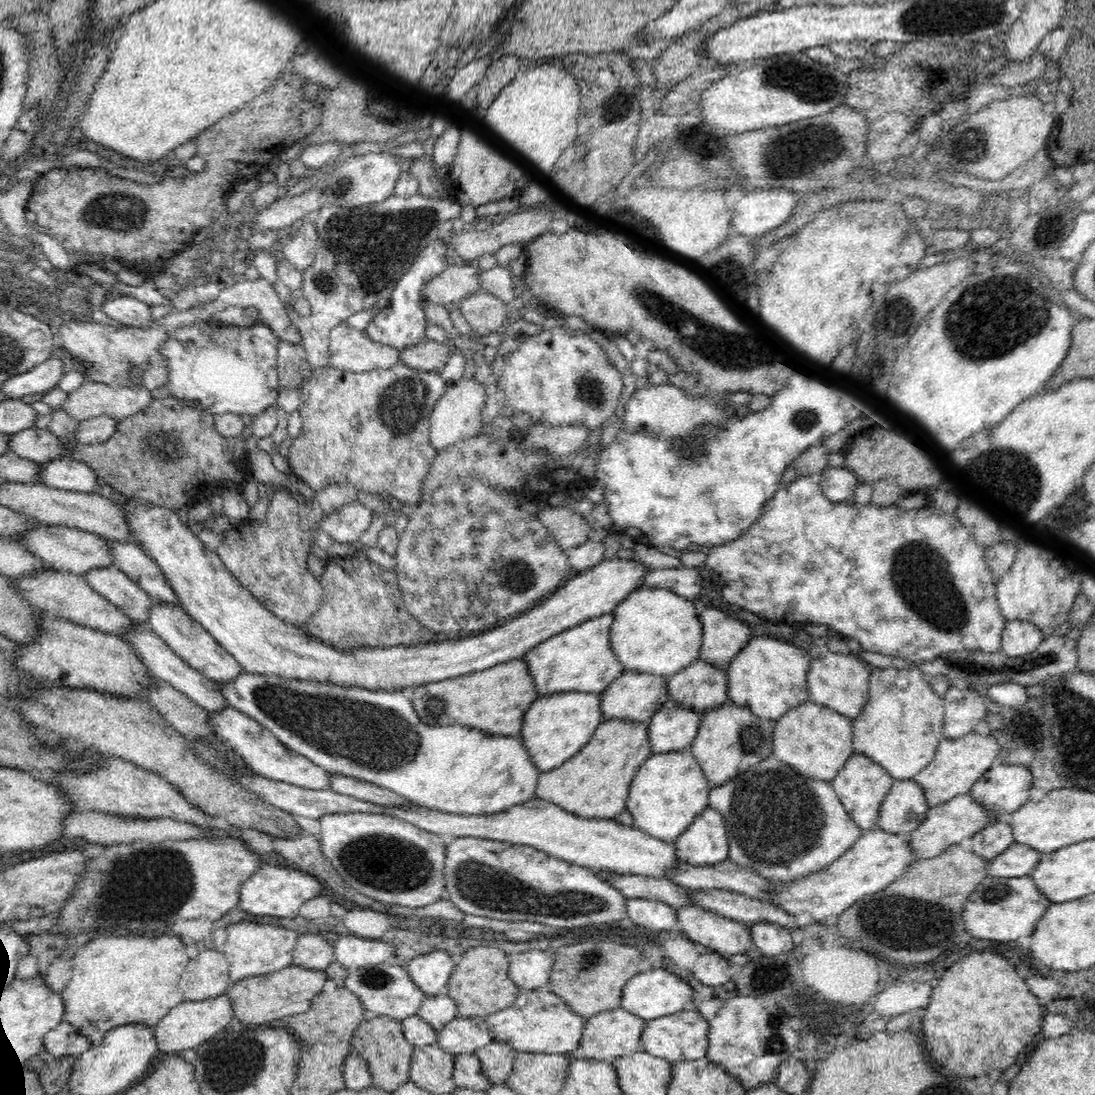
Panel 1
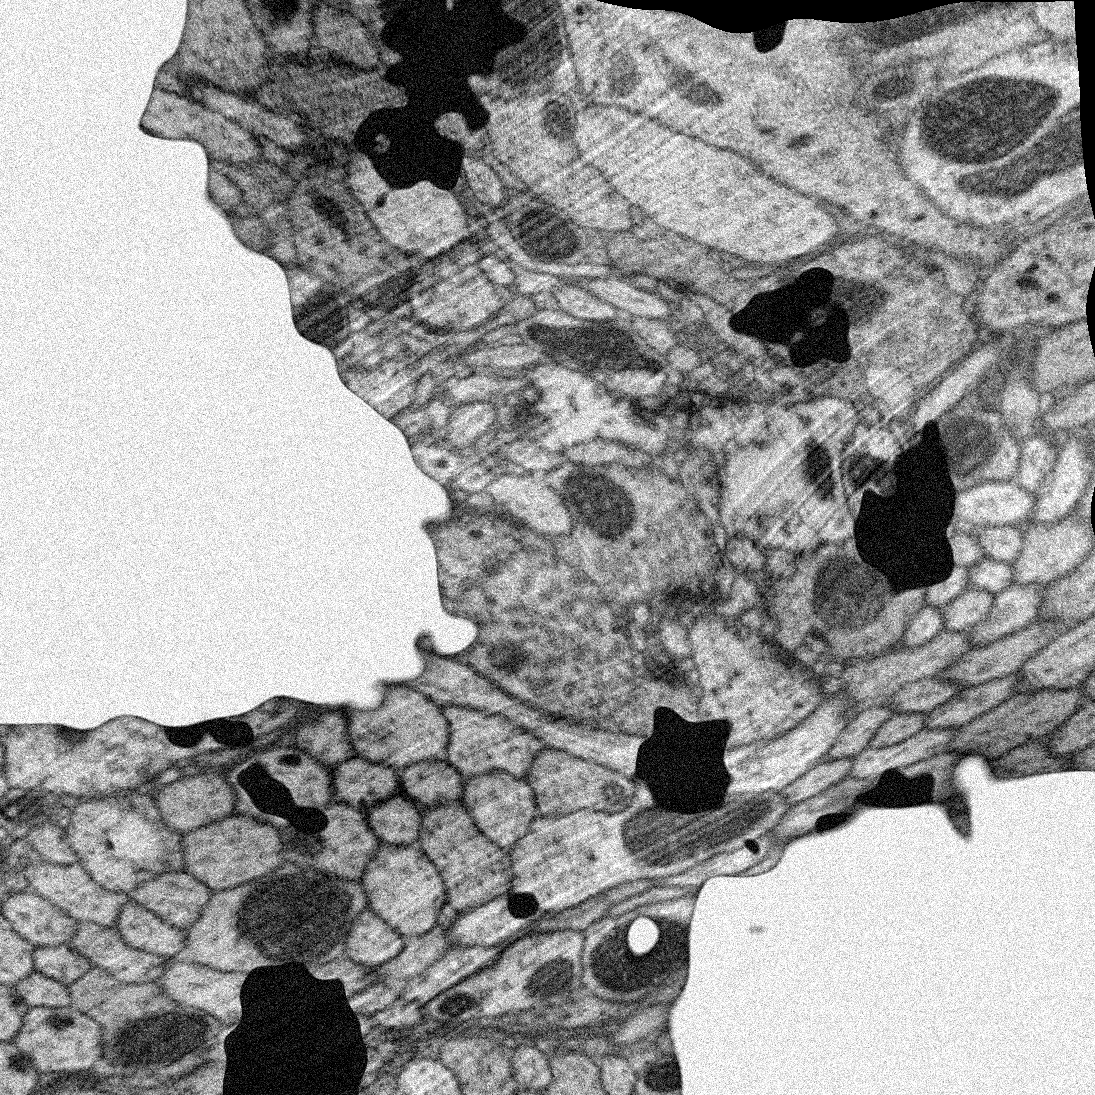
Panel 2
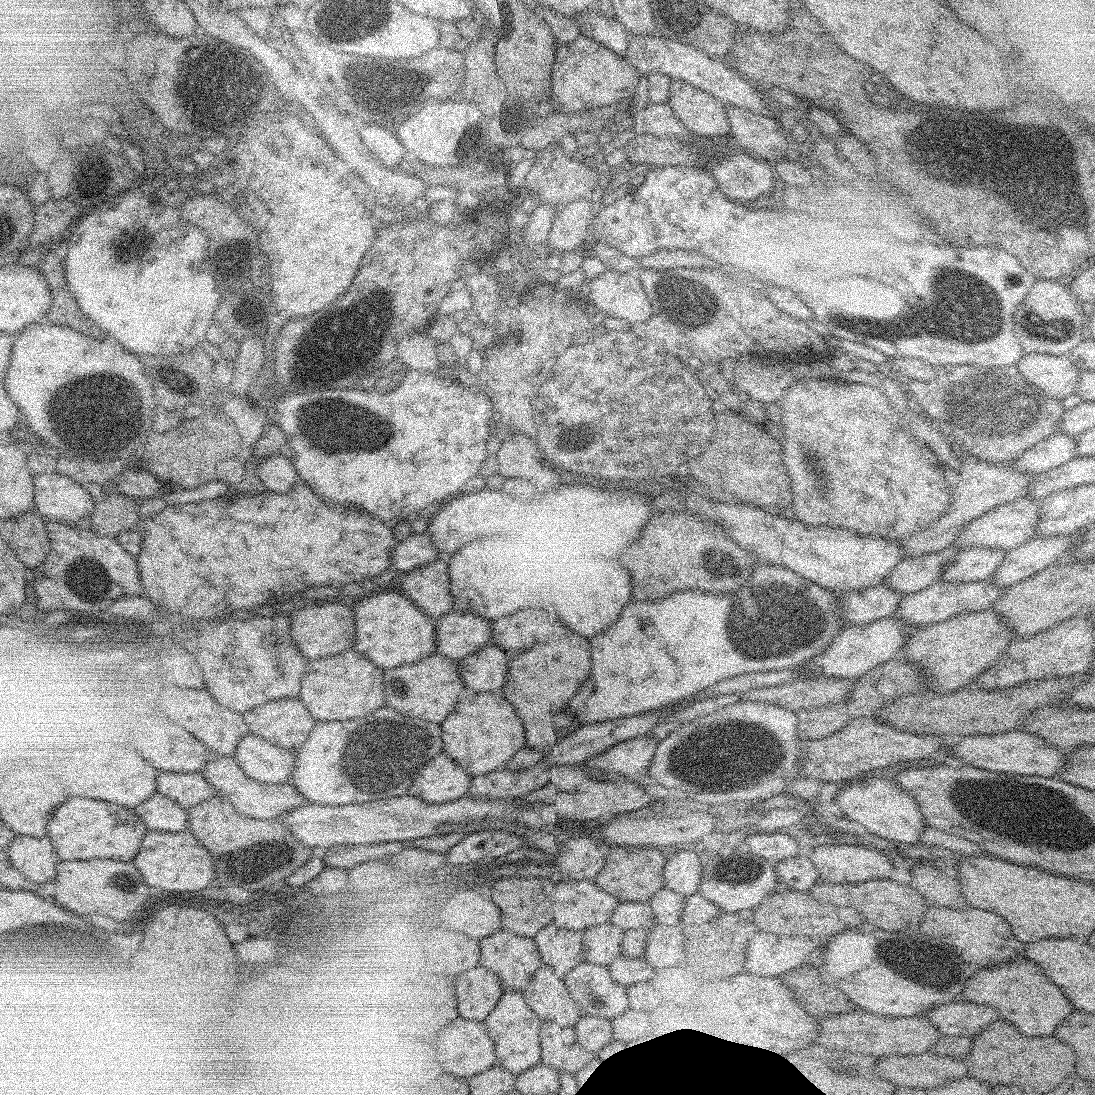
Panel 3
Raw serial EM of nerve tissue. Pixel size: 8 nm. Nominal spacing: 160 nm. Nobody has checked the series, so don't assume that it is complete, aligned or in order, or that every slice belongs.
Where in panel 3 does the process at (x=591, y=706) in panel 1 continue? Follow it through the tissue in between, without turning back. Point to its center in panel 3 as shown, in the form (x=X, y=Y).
(x=589, y=595)

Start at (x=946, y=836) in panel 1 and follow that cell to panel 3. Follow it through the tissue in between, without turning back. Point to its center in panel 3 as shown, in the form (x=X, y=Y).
(x=256, y=801)

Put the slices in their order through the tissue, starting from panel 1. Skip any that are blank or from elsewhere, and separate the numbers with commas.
1, 2, 3

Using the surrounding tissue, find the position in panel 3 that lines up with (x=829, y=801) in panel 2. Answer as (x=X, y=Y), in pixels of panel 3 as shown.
(x=907, y=628)

